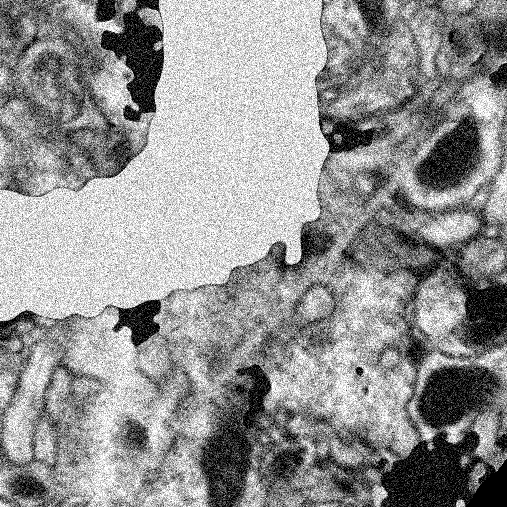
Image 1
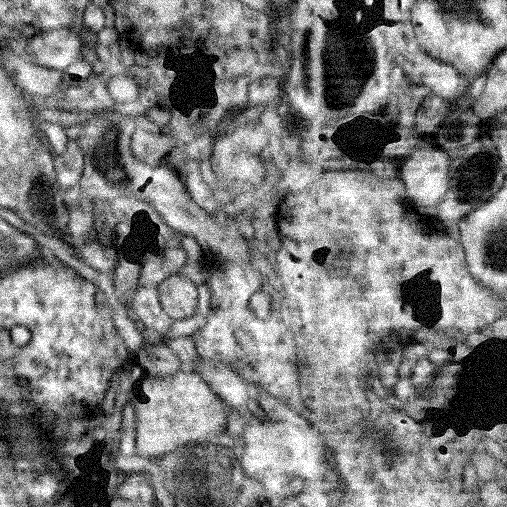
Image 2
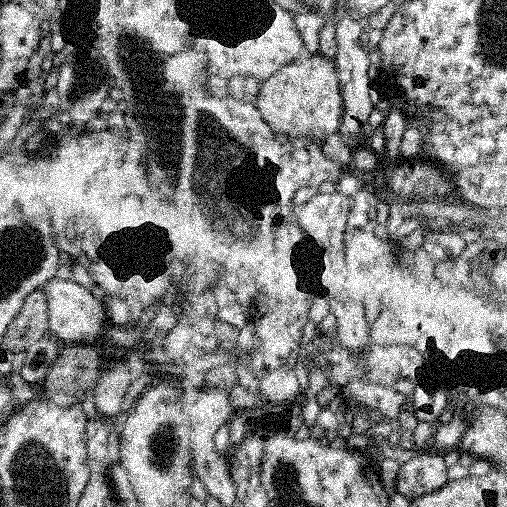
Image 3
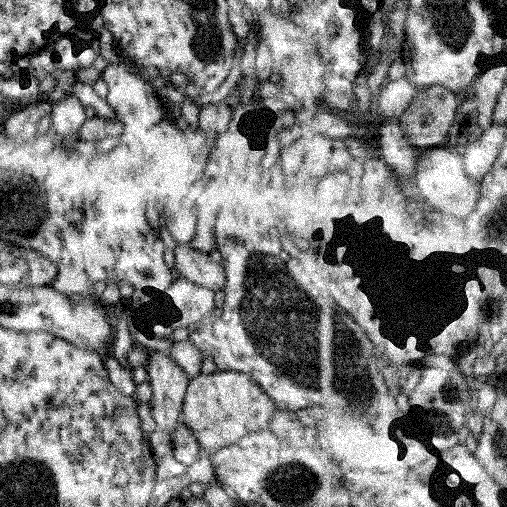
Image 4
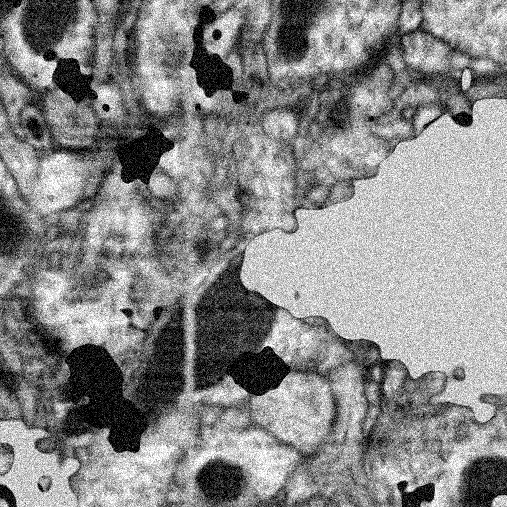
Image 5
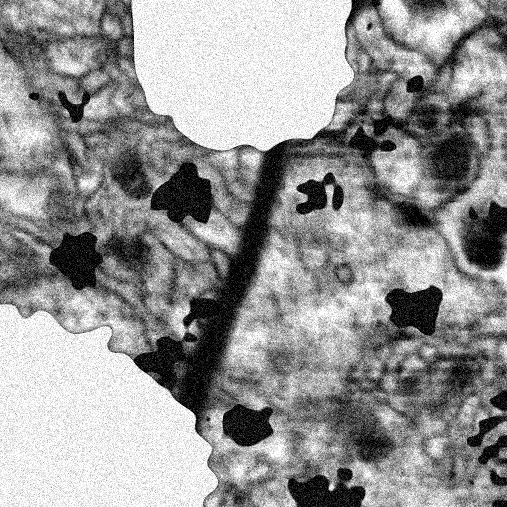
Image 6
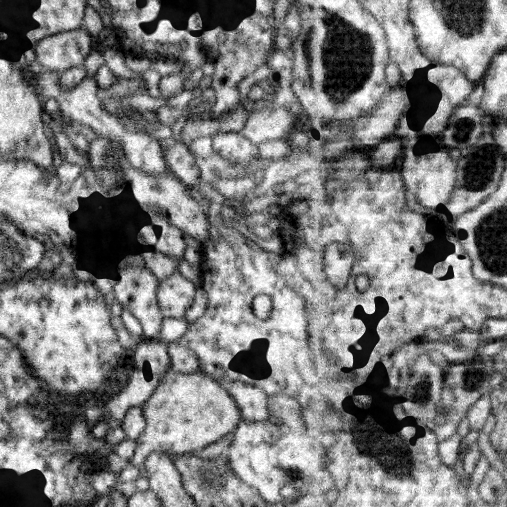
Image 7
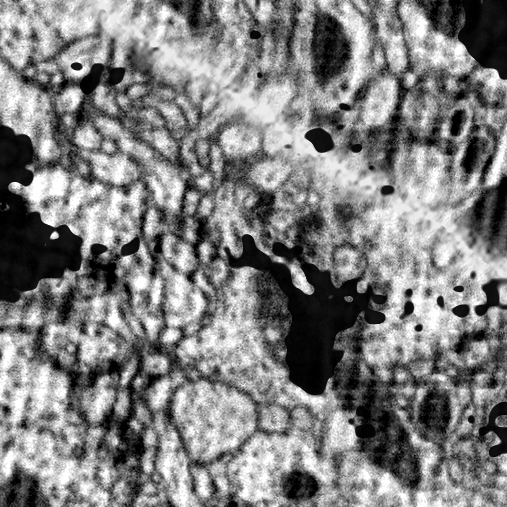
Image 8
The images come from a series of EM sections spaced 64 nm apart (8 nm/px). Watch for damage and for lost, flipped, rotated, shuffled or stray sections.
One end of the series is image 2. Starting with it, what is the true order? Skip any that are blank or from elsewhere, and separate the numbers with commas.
2, 6, 7, 1, 8, 3, 5, 4

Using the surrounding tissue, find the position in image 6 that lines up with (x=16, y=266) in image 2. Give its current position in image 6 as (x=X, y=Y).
(x=32, y=273)

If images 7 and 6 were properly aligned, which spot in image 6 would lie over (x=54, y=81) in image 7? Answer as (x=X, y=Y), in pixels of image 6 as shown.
(x=70, y=88)

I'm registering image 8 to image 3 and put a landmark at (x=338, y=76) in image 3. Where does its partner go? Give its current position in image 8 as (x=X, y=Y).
(x=185, y=444)

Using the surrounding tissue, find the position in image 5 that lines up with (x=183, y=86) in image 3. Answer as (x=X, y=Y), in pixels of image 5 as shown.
(x=178, y=410)

